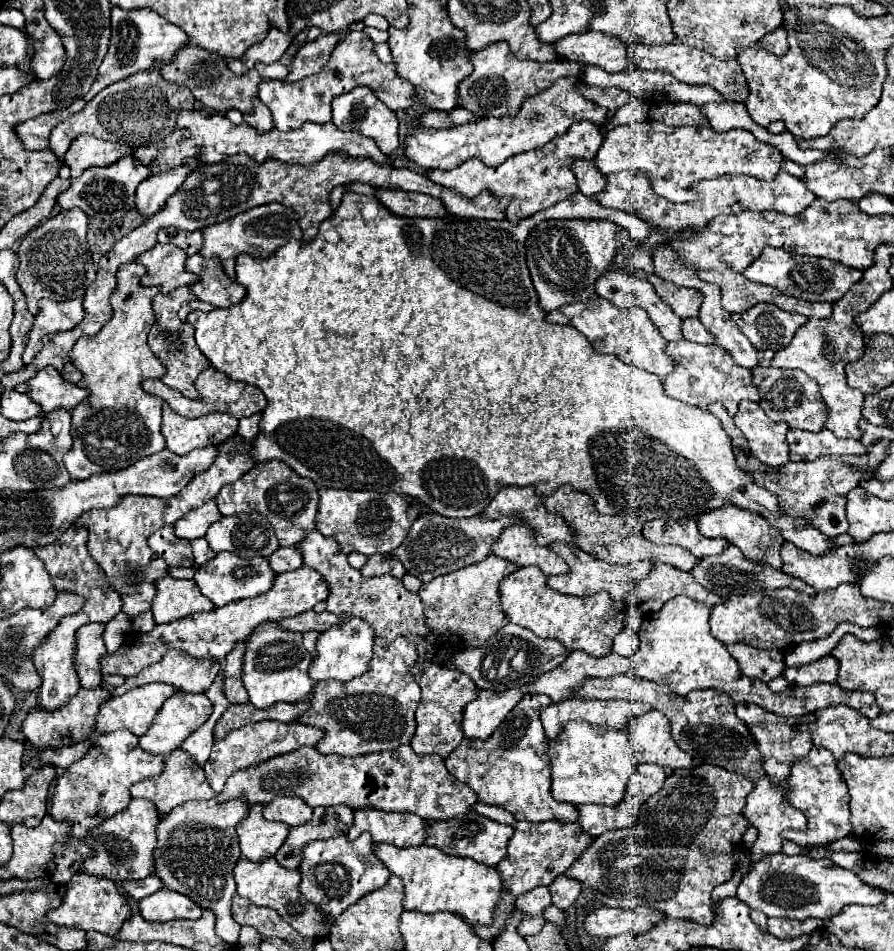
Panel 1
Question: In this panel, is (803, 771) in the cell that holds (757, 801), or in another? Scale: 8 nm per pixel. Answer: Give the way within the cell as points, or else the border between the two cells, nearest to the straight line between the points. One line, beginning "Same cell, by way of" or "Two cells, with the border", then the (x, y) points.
Two cells, with the border (806, 817), (804, 811), (799, 811), (799, 808), (796, 808), (787, 799), (789, 782), (786, 780)

